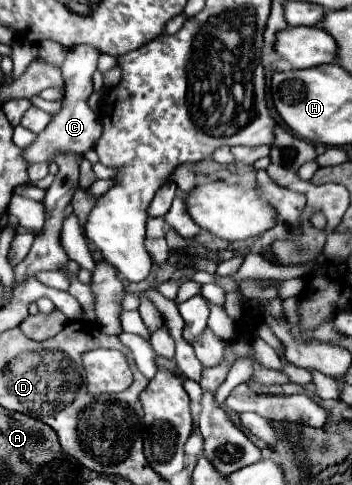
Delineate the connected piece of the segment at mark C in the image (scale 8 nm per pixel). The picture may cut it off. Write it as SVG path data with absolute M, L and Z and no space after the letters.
M74 46L68 50L68 56L66 56L64 64L60 66L60 72L66 82L62 110L52 118L50 126L44 128L42 134L38 134L36 142L24 150L24 158L30 164L50 162L54 152L60 152L60 150L74 150L76 154L84 154L86 150L90 150L98 142L98 138L102 134L102 124L100 124L98 114L88 106L88 98L92 94L92 74L96 72L98 56L100 54L90 46Z

